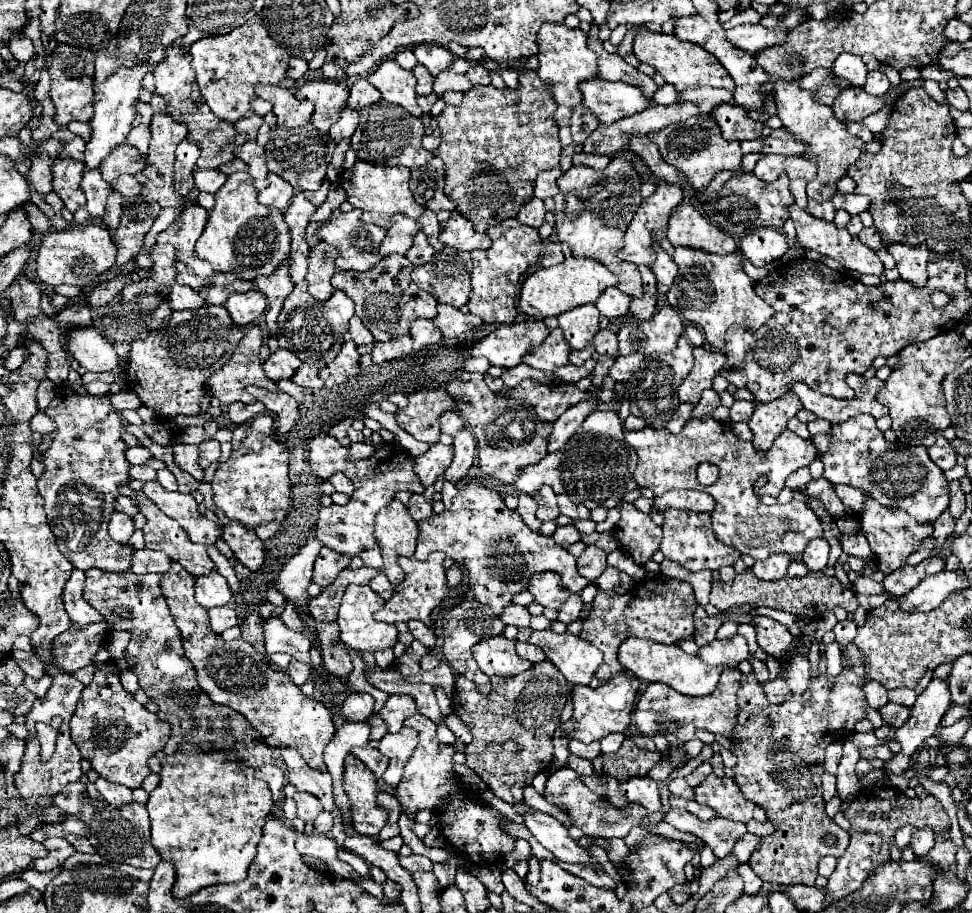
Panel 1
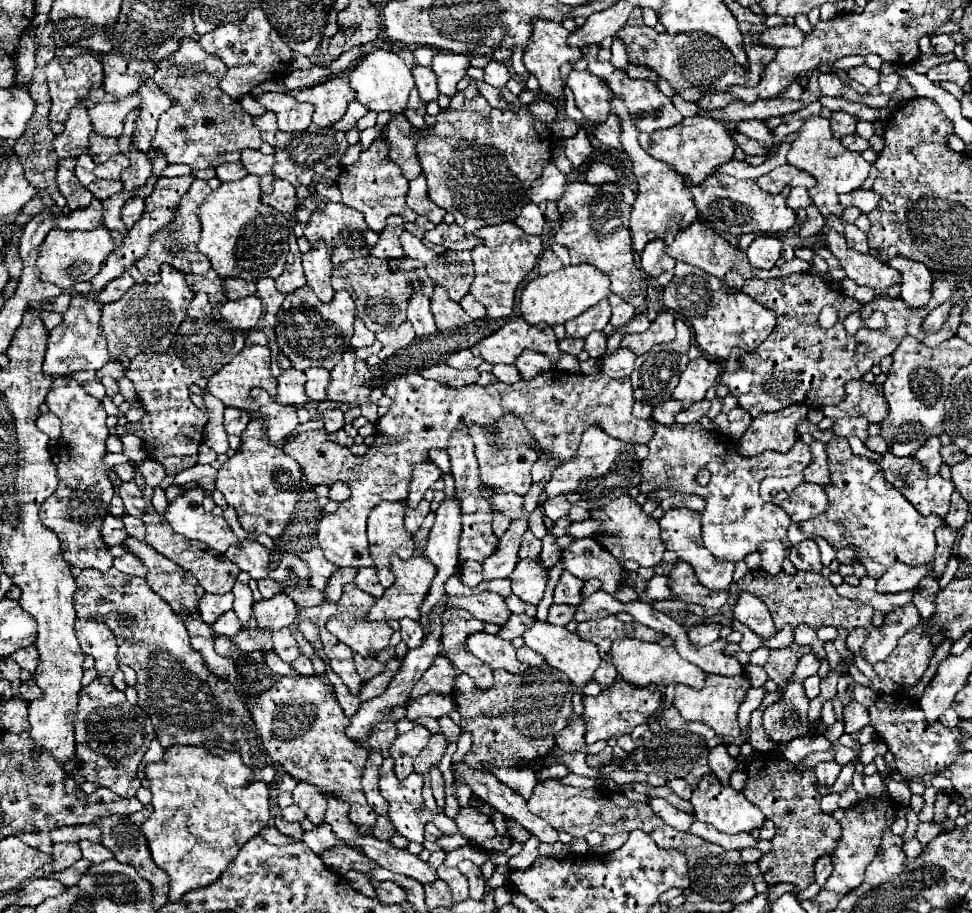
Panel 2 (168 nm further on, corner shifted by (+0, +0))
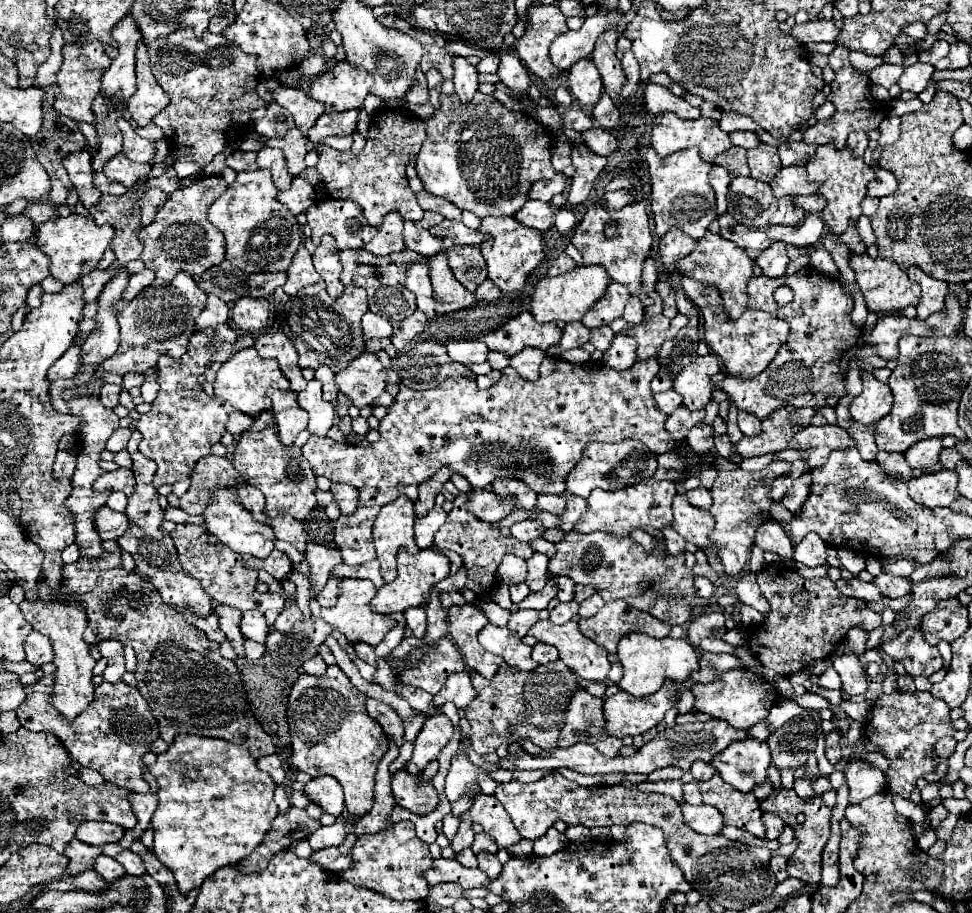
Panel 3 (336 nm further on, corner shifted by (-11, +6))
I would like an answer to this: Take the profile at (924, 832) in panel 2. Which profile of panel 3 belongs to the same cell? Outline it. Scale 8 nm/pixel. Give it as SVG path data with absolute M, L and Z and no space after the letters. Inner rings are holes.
M937 805L937 807L933 807L931 811L929 811L929 825L935 829L945 817L949 815L949 811L943 807L943 805Z

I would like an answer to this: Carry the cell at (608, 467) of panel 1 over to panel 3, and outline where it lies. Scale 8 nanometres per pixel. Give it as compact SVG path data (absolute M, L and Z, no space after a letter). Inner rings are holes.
M621 441L621 443L589 443L583 451L583 457L567 477L567 491L577 497L587 497L591 489L601 487L605 491L625 489L627 485L637 485L643 479L653 477L657 469L657 457L639 441Z

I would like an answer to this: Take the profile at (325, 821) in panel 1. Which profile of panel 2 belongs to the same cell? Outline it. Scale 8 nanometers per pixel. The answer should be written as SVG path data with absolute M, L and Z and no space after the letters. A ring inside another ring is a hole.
M320 823L316 825L312 831L306 831L304 833L304 839L302 839L316 855L322 855L326 849L334 847L338 843L336 835L332 833L332 827L328 827L328 823Z

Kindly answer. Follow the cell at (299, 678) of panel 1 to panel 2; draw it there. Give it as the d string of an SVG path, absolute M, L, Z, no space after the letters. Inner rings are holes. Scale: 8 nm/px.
M290 629L274 631L272 641L274 641L274 653L276 653L284 663L292 663L292 661L296 661L296 659L302 655L302 651L298 649L298 645L296 645Z

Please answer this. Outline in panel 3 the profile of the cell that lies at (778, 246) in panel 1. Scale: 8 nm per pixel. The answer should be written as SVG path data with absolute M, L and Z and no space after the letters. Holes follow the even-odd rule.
M775 243L775 245L769 245L757 259L755 263L763 269L763 275L767 277L783 277L785 275L785 269L787 269L787 263L789 263L789 257L787 257L787 249L781 243Z

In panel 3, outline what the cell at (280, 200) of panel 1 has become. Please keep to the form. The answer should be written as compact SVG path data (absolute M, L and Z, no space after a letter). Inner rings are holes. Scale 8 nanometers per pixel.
M293 177L293 185L289 191L279 191L277 199L293 213L299 215L303 211L307 211L315 201L317 195L311 187L311 183L307 183L303 177Z

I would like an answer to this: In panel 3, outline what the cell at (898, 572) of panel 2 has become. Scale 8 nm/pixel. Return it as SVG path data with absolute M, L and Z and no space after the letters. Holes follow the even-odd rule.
M881 573L879 577L873 579L873 583L879 587L879 591L889 597L889 599L897 599L897 597L903 597L909 593L911 589L911 583L907 577L897 577L897 575L891 575L891 573Z

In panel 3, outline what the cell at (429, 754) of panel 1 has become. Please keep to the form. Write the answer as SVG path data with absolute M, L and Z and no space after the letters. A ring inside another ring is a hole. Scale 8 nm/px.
M479 795L469 809L469 815L475 823L481 823L485 833L491 835L499 847L511 847L521 841L519 831L515 829L513 821L507 817L503 805L495 795Z

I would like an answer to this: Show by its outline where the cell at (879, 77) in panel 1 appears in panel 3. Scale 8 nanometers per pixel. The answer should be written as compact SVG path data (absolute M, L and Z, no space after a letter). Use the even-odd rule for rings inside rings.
M915 63L911 67L905 67L905 71L903 71L901 79L899 79L899 87L903 91L921 93L921 91L925 91L933 71L935 71L935 67L927 65L927 63Z

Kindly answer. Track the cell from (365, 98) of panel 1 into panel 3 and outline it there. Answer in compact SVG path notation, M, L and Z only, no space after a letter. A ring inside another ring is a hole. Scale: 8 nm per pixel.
M357 109L343 111L343 113L325 113L325 115L321 115L317 119L315 127L307 133L307 139L311 143L319 143L325 137L351 135L355 131L355 127L357 127L357 115L359 115Z

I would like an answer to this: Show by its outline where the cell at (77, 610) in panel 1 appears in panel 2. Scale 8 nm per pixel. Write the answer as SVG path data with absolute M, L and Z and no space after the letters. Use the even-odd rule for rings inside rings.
M78 619L76 621L76 637L86 655L96 659L96 671L100 677L112 677L118 669L118 645L112 631L94 619Z

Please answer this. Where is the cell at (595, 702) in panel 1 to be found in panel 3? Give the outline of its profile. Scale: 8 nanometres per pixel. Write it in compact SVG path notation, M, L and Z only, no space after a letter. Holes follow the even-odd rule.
M667 683L663 685L663 689L659 689L657 693L653 695L647 695L647 697L631 697L629 693L625 691L619 691L617 695L605 699L605 717L607 717L607 733L613 735L613 737L619 737L623 739L625 735L643 735L645 731L649 731L651 727L655 727L657 723L663 721L663 715L667 709L671 709L675 705L675 685L673 683Z

